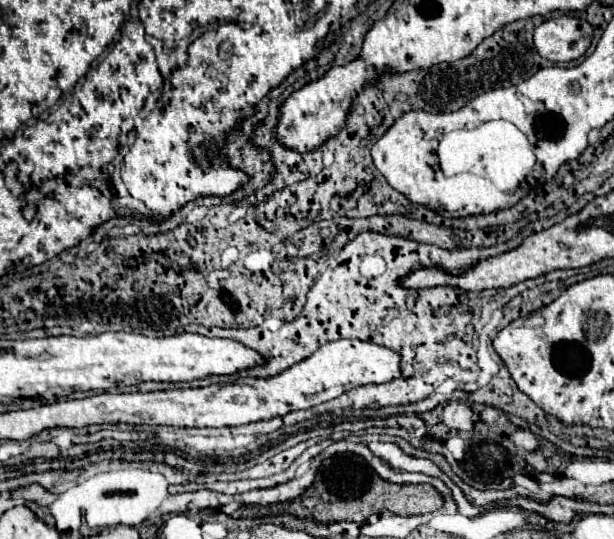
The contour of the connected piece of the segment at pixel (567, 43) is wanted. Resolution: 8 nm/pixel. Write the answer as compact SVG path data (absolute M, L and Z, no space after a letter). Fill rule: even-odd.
M561 16L545 20L537 26L533 42L537 52L553 62L577 60L591 46L593 28L577 16Z

